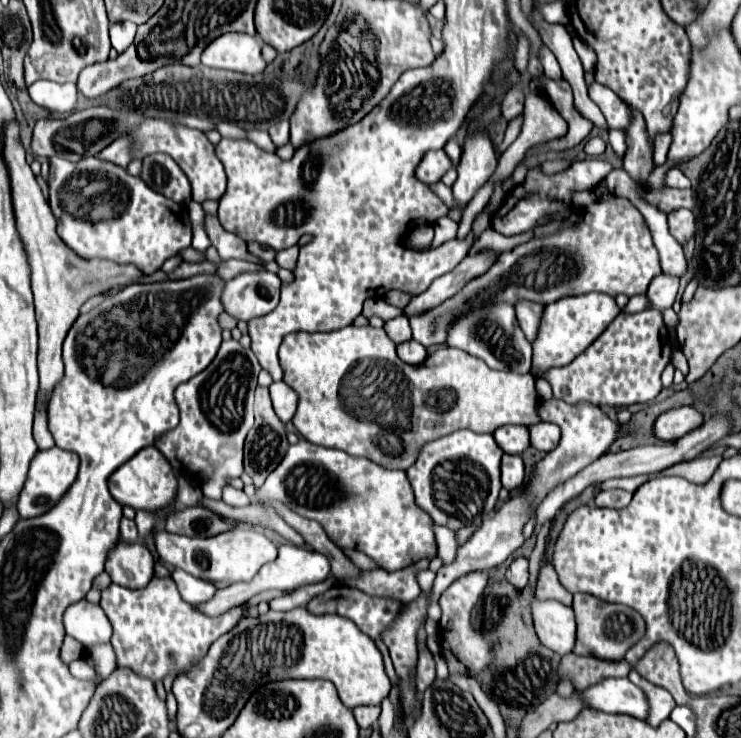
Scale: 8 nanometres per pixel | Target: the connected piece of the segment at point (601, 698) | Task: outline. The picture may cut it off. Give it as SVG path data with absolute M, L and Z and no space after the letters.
M602 679L580 693L584 705L604 713L626 713L636 719L646 719L648 703L642 689L624 679Z

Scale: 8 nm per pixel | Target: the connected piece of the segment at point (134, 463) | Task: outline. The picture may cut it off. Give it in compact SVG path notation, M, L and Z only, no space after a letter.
M144 447L142 451L138 451L138 455L134 455L130 461L120 465L110 475L108 489L120 505L130 505L132 509L158 511L174 501L178 483L176 483L176 475L174 475L170 463L166 461L166 457L156 447Z

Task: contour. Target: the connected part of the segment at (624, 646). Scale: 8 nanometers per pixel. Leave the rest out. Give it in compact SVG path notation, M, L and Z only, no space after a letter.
M576 593L572 609L576 615L576 627L578 627L576 645L574 645L576 655L594 655L598 659L618 661L618 659L624 659L624 653L644 635L642 617L630 607L602 603L600 599L594 599L592 595Z

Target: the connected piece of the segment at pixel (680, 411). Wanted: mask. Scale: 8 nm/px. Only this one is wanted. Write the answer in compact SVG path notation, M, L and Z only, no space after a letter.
M676 407L666 413L662 413L656 419L654 433L662 441L676 441L684 437L688 431L698 429L704 423L704 417L694 407Z

